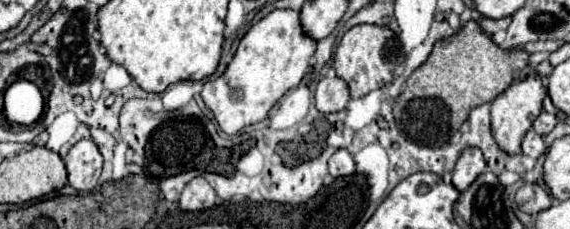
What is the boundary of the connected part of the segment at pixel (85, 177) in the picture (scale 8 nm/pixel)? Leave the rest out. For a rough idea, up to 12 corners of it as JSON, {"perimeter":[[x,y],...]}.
{"perimeter":[[91,139],[69,149],[65,167],[71,187],[91,191],[103,157]]}

